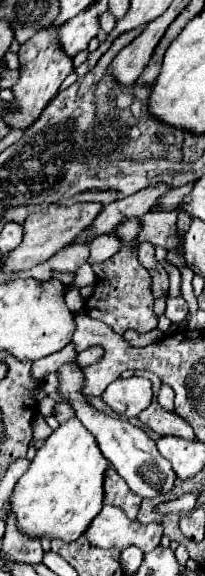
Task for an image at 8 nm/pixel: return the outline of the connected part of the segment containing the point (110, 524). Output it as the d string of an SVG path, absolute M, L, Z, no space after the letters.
M105 504L101 514L91 522L85 538L99 548L125 550L127 546L137 546L143 552L151 552L163 536L161 524L141 524L129 520L121 508Z

